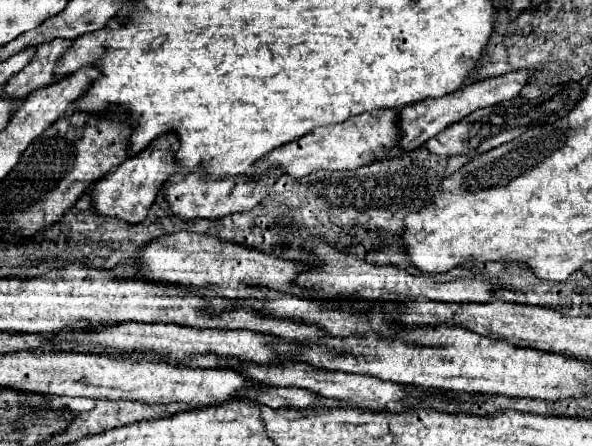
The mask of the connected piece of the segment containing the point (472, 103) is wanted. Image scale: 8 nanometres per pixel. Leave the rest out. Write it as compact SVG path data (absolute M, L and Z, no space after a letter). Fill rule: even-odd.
M511 71L507 75L499 75L499 77L491 77L491 79L483 79L483 81L473 81L467 87L461 87L459 91L453 91L451 95L443 95L439 99L425 99L425 101L419 101L415 105L405 107L399 113L401 131L403 131L403 137L401 137L399 145L407 151L425 145L427 139L431 139L433 135L437 135L443 129L447 129L449 125L461 121L469 113L473 113L481 107L497 105L501 101L509 101L509 99L517 97L521 93L521 89L527 85L527 79L529 79L529 71Z

